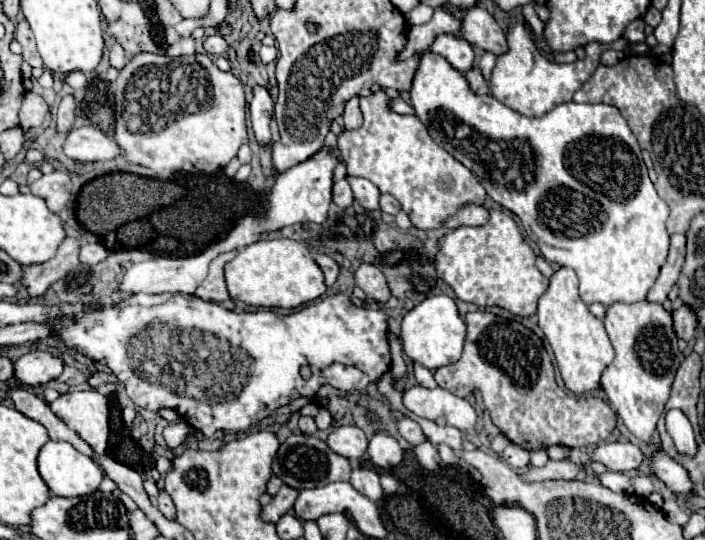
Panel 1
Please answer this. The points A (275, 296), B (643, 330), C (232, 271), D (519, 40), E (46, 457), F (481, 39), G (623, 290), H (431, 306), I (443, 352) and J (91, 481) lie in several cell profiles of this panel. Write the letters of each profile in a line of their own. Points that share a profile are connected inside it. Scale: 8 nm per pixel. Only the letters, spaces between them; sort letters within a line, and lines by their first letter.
A C
B
D
E J
F
G
H I

